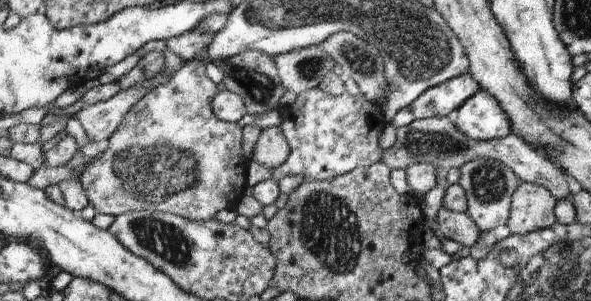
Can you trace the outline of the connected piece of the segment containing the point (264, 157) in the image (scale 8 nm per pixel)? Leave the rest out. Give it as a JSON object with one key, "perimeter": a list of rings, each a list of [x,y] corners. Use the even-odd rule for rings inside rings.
{"perimeter":[[[280,124],[261,130],[256,141],[252,158],[258,164],[273,169],[280,166],[290,152],[288,141]]]}

